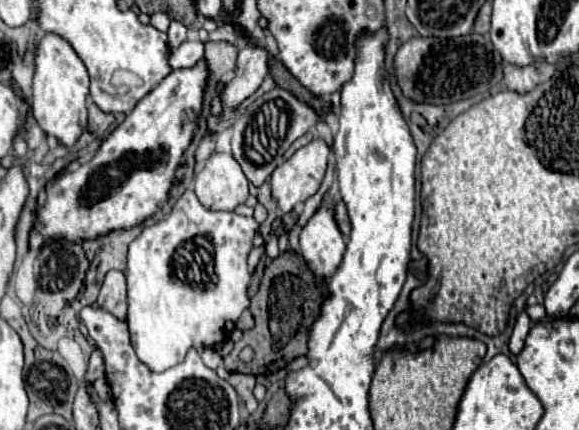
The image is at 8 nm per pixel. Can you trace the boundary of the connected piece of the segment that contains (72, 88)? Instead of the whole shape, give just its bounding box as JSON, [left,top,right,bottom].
[31,34,89,148]

